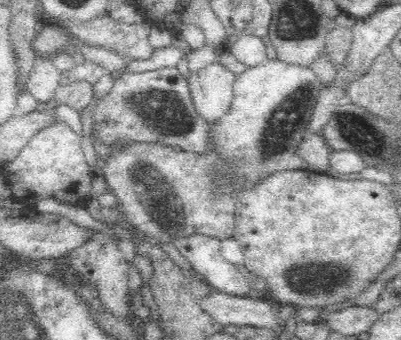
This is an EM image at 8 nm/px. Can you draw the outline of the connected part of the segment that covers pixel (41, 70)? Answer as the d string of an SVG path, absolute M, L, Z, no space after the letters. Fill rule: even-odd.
M36 58L28 78L28 90L38 102L52 104L56 90L62 86L62 72L52 58Z

